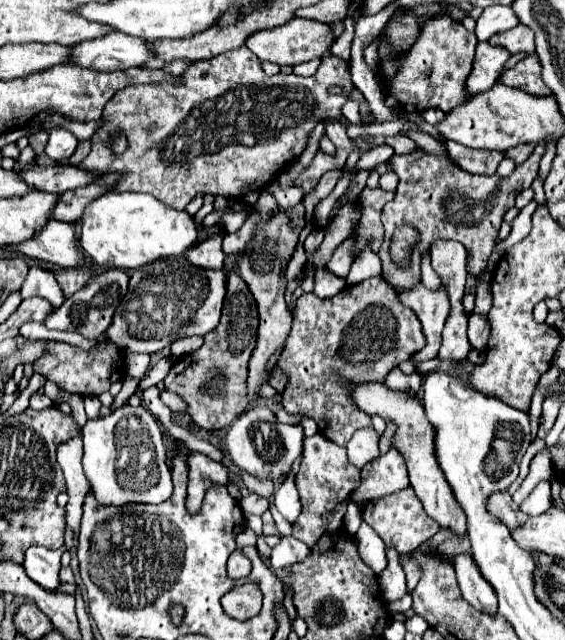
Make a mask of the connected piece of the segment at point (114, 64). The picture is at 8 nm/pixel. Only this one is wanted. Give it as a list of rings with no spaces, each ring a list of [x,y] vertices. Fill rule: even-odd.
[[[115,31],[91,41],[81,41],[71,49],[75,49],[75,57],[71,57],[73,65],[81,65],[83,69],[95,71],[139,67],[141,63],[153,57],[143,39],[127,37],[125,33]]]

